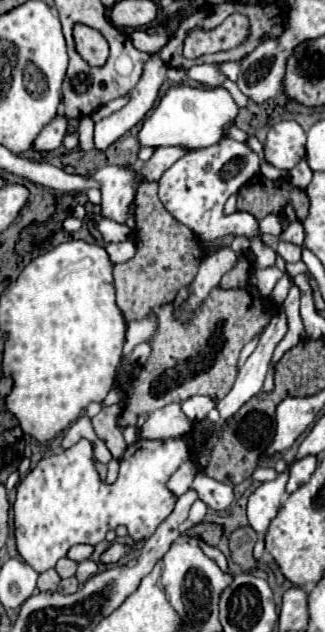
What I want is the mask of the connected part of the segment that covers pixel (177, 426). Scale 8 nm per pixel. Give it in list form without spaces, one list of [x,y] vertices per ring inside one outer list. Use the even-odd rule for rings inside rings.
[[[169,404],[151,412],[141,426],[139,434],[147,440],[167,440],[179,438],[191,430],[193,422],[181,412],[181,404]]]

